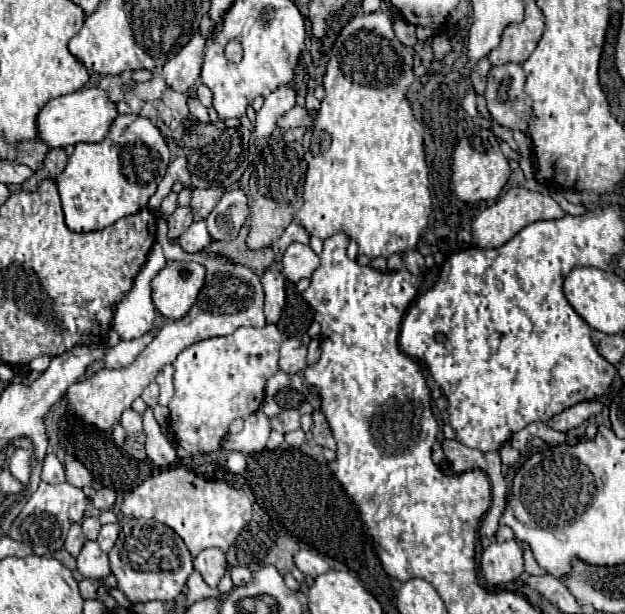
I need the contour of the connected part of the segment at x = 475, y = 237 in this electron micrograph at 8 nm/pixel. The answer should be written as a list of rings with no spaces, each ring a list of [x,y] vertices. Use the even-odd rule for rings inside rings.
[[[516,187],[516,189],[506,191],[494,205],[486,207],[474,219],[474,223],[472,223],[472,243],[476,247],[482,247],[482,249],[500,247],[506,241],[510,241],[518,231],[522,231],[526,225],[540,221],[540,219],[560,219],[560,217],[564,217],[564,211],[560,209],[560,205],[550,195],[528,191],[524,187]]]

